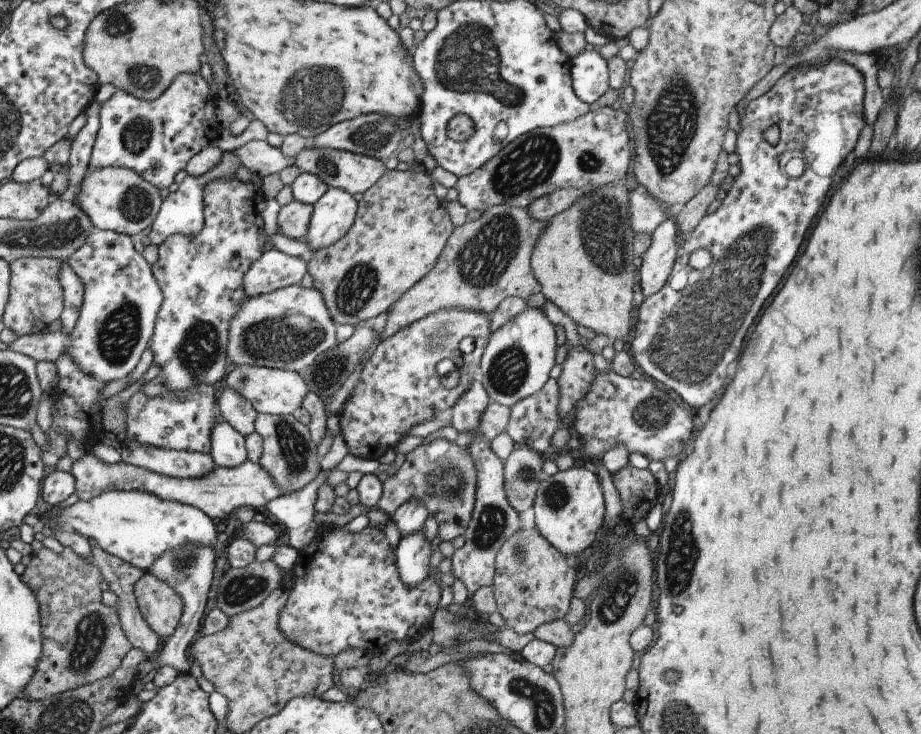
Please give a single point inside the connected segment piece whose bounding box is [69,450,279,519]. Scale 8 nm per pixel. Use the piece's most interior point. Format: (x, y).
(224, 490)

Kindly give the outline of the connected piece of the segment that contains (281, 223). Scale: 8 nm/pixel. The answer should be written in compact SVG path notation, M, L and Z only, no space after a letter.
M295 200L279 208L277 212L277 228L281 234L289 238L305 238L307 224L313 212L311 204L303 204Z

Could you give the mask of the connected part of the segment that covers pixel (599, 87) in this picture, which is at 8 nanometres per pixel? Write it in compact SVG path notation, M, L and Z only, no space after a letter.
M584 51L570 59L571 90L585 104L596 101L608 88L606 60L597 52Z

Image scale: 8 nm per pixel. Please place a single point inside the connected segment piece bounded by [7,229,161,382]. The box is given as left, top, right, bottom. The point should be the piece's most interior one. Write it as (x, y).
(120, 298)

